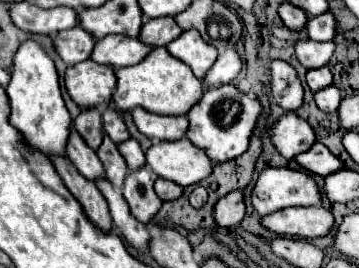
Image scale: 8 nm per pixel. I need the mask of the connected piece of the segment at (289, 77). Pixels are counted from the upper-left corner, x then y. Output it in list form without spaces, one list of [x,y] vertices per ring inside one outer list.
[[[282,59],[270,63],[272,69],[272,97],[284,111],[296,111],[304,103],[304,89],[296,69]]]

